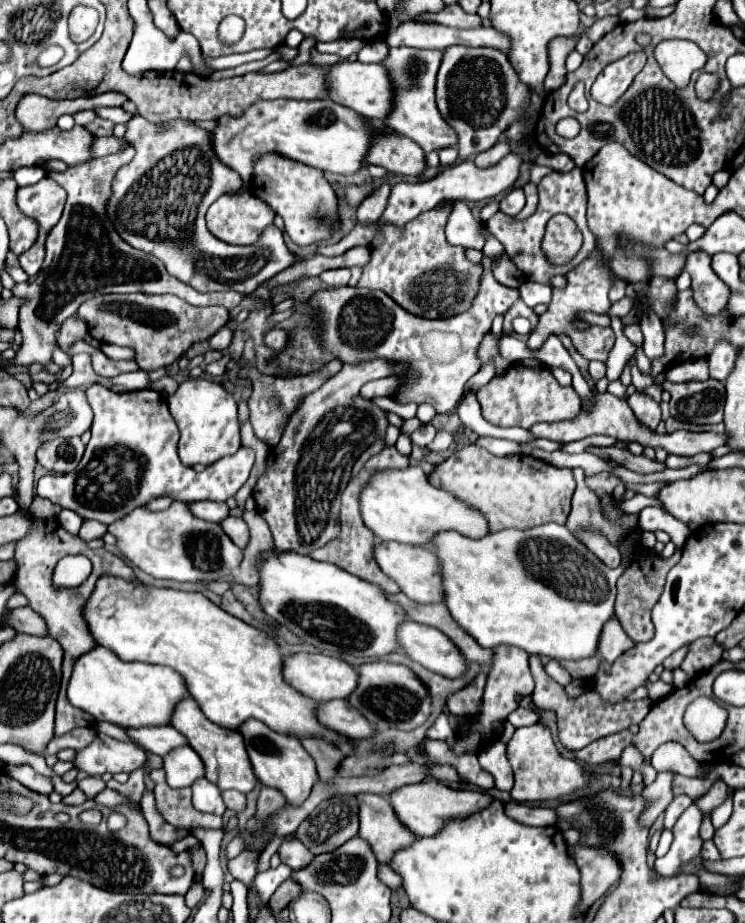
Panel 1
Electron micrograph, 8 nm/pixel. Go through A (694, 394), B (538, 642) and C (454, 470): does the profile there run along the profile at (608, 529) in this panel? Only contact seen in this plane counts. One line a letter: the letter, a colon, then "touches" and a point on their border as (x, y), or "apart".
A: apart
B: touches (569, 530)
C: touches (572, 495)

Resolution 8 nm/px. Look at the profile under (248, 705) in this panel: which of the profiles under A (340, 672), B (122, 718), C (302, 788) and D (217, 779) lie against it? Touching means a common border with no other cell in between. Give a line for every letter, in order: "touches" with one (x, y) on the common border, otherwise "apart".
A: touches (292, 686)
B: touches (148, 663)
C: touches (268, 726)
D: touches (208, 717)

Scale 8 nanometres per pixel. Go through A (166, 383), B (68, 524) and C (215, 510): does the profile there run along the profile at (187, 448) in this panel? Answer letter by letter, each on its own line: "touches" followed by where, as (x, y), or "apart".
A: touches (174, 391)
B: apart
C: apart

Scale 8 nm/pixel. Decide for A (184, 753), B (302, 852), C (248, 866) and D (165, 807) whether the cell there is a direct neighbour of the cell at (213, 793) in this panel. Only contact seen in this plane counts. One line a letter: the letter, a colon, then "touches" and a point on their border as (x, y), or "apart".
A: touches (196, 781)
B: apart
C: apart
D: touches (199, 810)

